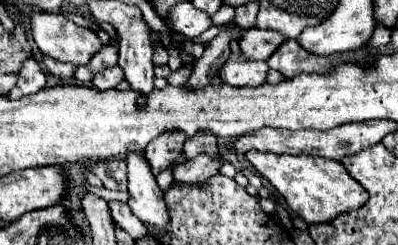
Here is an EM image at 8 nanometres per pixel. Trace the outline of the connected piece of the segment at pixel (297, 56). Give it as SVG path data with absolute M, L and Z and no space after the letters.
M287 40L269 60L269 68L281 72L285 78L295 78L299 74L325 74L333 70L339 62L331 62L329 58L317 58L315 54L305 54L297 46L295 40Z

